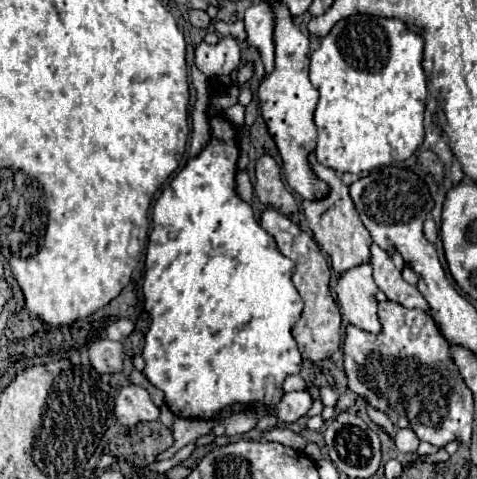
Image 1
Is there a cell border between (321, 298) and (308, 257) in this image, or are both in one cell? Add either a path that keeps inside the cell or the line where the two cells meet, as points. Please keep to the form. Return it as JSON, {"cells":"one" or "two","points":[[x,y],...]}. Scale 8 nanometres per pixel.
{"cells":"one","points":[[319,278]]}

